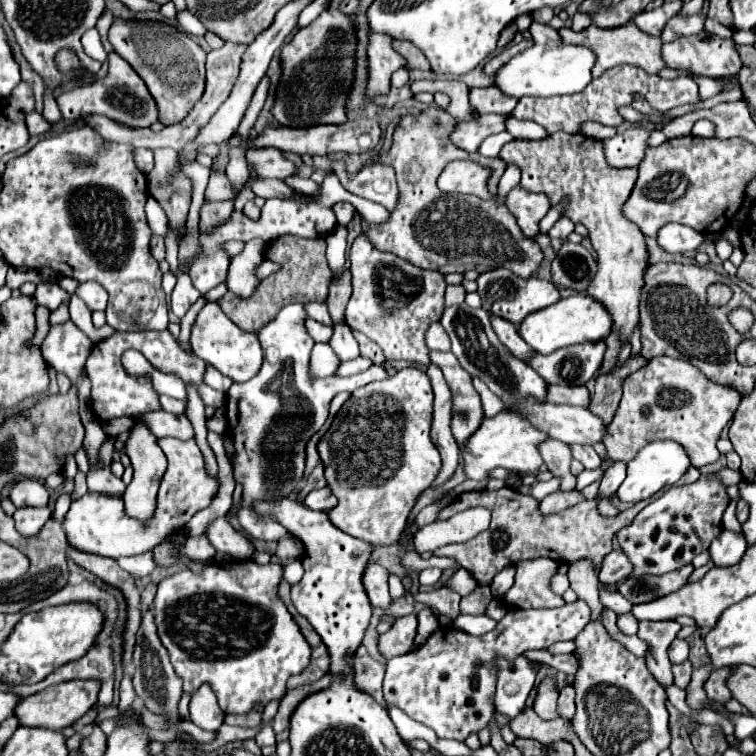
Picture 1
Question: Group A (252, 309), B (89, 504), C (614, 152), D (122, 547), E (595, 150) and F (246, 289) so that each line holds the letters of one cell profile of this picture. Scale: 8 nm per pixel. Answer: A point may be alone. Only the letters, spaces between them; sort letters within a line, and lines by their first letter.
A
B D
C
E
F

